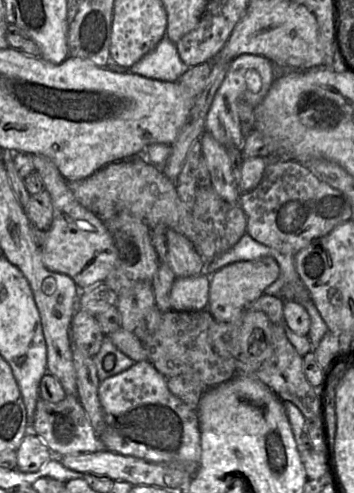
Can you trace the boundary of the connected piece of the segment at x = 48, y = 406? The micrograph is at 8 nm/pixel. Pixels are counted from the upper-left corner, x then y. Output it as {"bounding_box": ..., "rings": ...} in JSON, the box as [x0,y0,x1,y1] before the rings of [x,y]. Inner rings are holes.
{"bounding_box":[32,394,104,457],"rings":[[[67,394],[58,403],[48,403],[39,398],[33,416],[32,427],[34,434],[47,445],[54,455],[58,455],[59,457],[68,454],[104,450],[104,445],[100,441],[84,408],[77,397],[73,395]]]}

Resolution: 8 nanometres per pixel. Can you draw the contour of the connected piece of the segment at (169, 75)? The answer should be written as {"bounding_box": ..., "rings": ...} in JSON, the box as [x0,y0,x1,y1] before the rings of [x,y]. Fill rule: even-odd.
{"bounding_box":[109,38,190,82],"rings":[[[163,38],[156,47],[129,68],[109,64],[109,69],[129,72],[150,79],[177,82],[190,68],[180,58],[176,44]]]}

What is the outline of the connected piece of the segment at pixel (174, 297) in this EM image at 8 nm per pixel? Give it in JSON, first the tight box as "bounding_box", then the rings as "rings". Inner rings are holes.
{"bounding_box":[170,276,210,311],"rings":[[[210,276],[176,278],[170,293],[172,311],[204,311],[209,305]]]}

